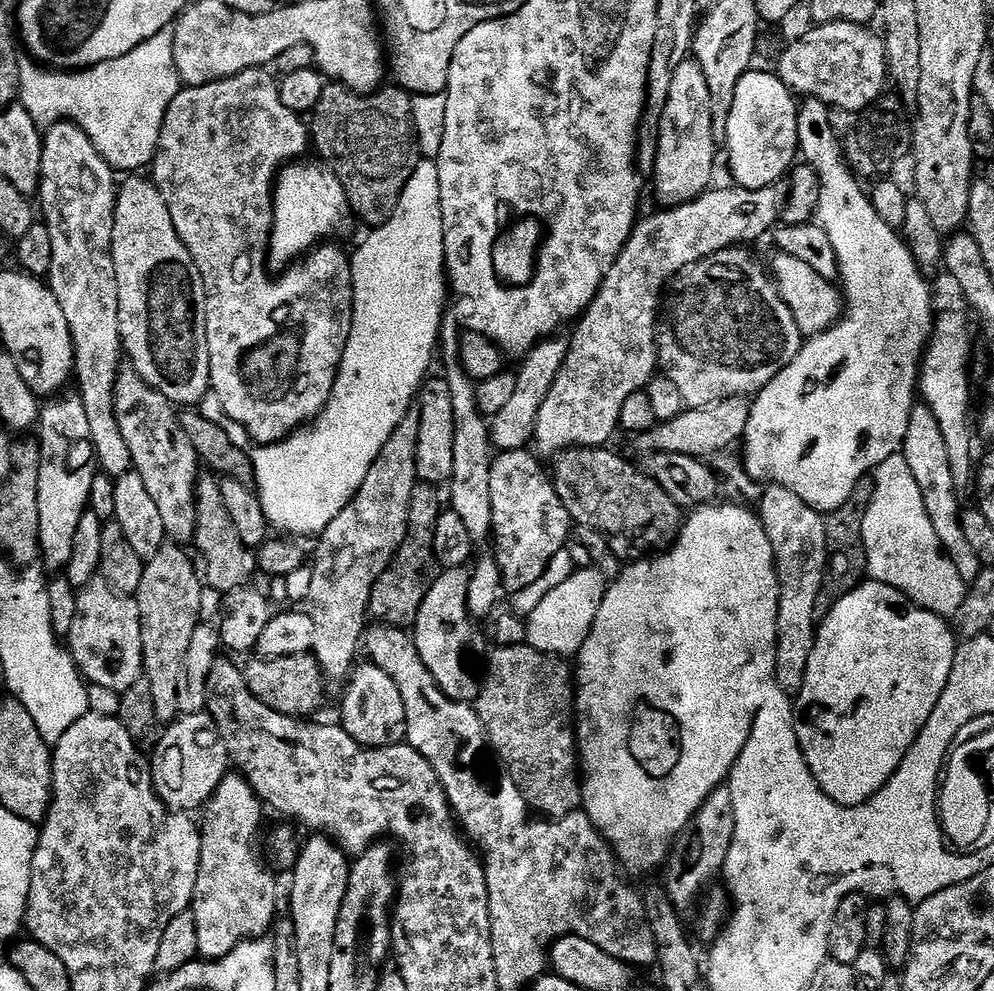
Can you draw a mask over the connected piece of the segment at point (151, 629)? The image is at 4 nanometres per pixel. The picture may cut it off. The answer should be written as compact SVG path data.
M165 542L162 550L146 561L141 585L134 595L136 605L140 607L143 675L150 682L154 714L164 726L181 715L178 710L178 677L182 675L186 650L190 650L190 638L194 638L194 630L202 623L200 607L206 593L201 573L198 568L196 573L191 558L184 552L187 551L181 545Z

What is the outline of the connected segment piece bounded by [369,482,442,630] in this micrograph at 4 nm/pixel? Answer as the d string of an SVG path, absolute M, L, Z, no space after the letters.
M423 482L417 483L410 498L410 514L408 515L408 533L402 546L390 566L379 576L371 591L369 615L373 621L389 624L391 628L411 629L418 618L418 610L422 610L422 602L436 581L438 565L434 554L434 526L438 522L442 505L435 487Z

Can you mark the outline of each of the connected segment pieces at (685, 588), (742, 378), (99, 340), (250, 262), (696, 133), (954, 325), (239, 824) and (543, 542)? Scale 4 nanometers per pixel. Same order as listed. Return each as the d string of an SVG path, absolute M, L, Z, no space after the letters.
M720 503L697 507L689 515L693 516L683 521L680 534L671 548L651 558L629 563L620 576L607 585L598 618L594 618L594 626L574 660L576 746L582 769L582 811L611 846L623 871L628 874L652 872L655 868L665 867L666 857L676 837L710 798L712 791L721 787L732 773L746 742L752 737L757 714L764 704L769 703L768 687L771 689L774 684L780 609L780 583L774 550L770 546L770 538L766 538L759 515L751 507L743 503Z
M733 246L682 269L671 281L670 291L662 300L656 346L663 375L678 386L689 409L699 410L735 396L748 398L761 392L780 371L794 362L802 347L802 337L798 322L794 322L794 314L780 296L769 269L765 265L763 268L748 250Z
M53 124L43 137L38 208L44 211L42 220L48 225L50 243L54 246L54 262L47 279L58 298L58 306L62 306L62 314L66 314L66 326L70 326L76 355L74 380L80 383L78 395L86 406L99 471L119 478L133 471L133 467L130 446L126 446L118 430L114 410L116 375L122 371L118 278L114 274L112 253L118 180L112 177L114 170L78 125Z
M251 68L246 70L242 74L234 74L230 78L225 80L215 80L209 84L203 84L197 88L185 87L174 98L174 102L170 102L170 106L166 110L166 118L164 119L164 125L162 126L162 134L160 135L160 141L156 147L156 157L152 159L150 165L150 179L156 188L162 194L162 198L166 198L166 210L170 210L170 218L174 218L174 230L178 230L178 238L182 238L182 242L186 246L186 250L190 250L190 258L194 258L194 266L198 266L198 274L202 274L202 286L206 290L206 346L210 346L210 378L212 379L211 391L218 398L221 408L224 410L224 415L230 417L234 422L241 424L246 431L248 431L249 441L255 442L257 445L261 444L279 444L280 441L286 437L292 435L293 432L305 427L309 422L316 419L321 412L324 411L324 407L328 404L330 394L334 390L334 382L336 381L336 375L340 369L340 363L344 357L344 351L346 350L346 342L350 338L350 330L352 329L352 307L354 306L354 290L352 289L352 262L349 253L343 252L340 248L324 248L328 246L317 246L307 253L303 258L296 261L295 264L283 269L279 273L280 276L277 280L271 280L269 269L266 267L268 262L268 240L272 236L272 194L274 191L274 181L280 174L281 168L289 162L296 162L301 159L300 156L307 148L310 148L310 128L307 123L302 121L301 113L294 110L286 110L286 106L282 106L282 98L280 97L280 85L277 77L273 75L271 71L264 68Z
M689 58L678 66L678 70L674 70L670 98L660 119L654 177L656 192L664 203L661 205L688 204L709 191L713 183L712 171L716 168L716 140L718 133L712 128L712 107L706 76L702 74L702 66Z
M940 312L935 321L932 338L924 350L924 359L919 367L920 378L918 392L923 403L934 414L938 422L938 430L942 430L942 439L946 442L946 454L950 454L950 466L957 481L973 479L974 460L972 464L972 432L968 429L968 419L972 416L972 384L968 381L968 359L972 356L972 336L968 333L968 324L960 312Z
M239 774L225 776L203 809L198 882L190 909L198 930L198 953L203 959L220 960L242 941L263 937L276 916L276 880L264 869L264 860L256 849L264 812L264 801Z
M528 448L500 452L490 470L492 523L504 527L504 541L495 553L502 570L504 592L526 590L546 573L551 559L566 548L574 532L572 515L562 506L551 475L544 473L541 457Z

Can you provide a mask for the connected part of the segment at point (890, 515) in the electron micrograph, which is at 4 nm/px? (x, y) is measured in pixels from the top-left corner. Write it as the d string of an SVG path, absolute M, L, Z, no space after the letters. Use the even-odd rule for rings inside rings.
M903 454L886 458L886 462L879 464L874 479L876 485L872 491L872 501L862 522L867 575L886 586L897 588L913 604L930 610L936 616L955 617L956 611L968 596L969 585L965 584L962 574L958 574L958 566L954 566L954 562L941 548L938 534L934 534L934 522L930 522L930 514L926 514L926 502L922 490L918 482L914 482L914 474L910 474L910 466L906 466L906 458Z

